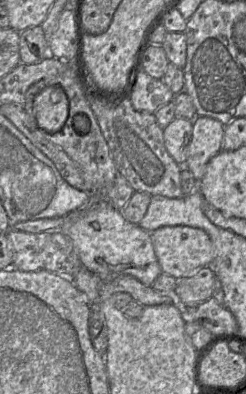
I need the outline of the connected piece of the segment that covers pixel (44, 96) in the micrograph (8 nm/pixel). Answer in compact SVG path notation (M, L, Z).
M59 86L41 90L33 100L33 114L39 129L56 133L64 126L69 114L69 101Z

